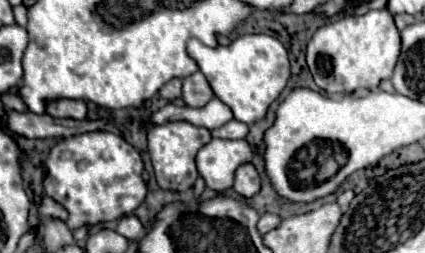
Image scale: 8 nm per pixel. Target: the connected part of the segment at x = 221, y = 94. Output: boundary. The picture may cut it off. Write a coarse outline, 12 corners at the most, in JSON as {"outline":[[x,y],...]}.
{"outline":[[268,34],[186,52],[244,124],[260,120],[290,78]]}

